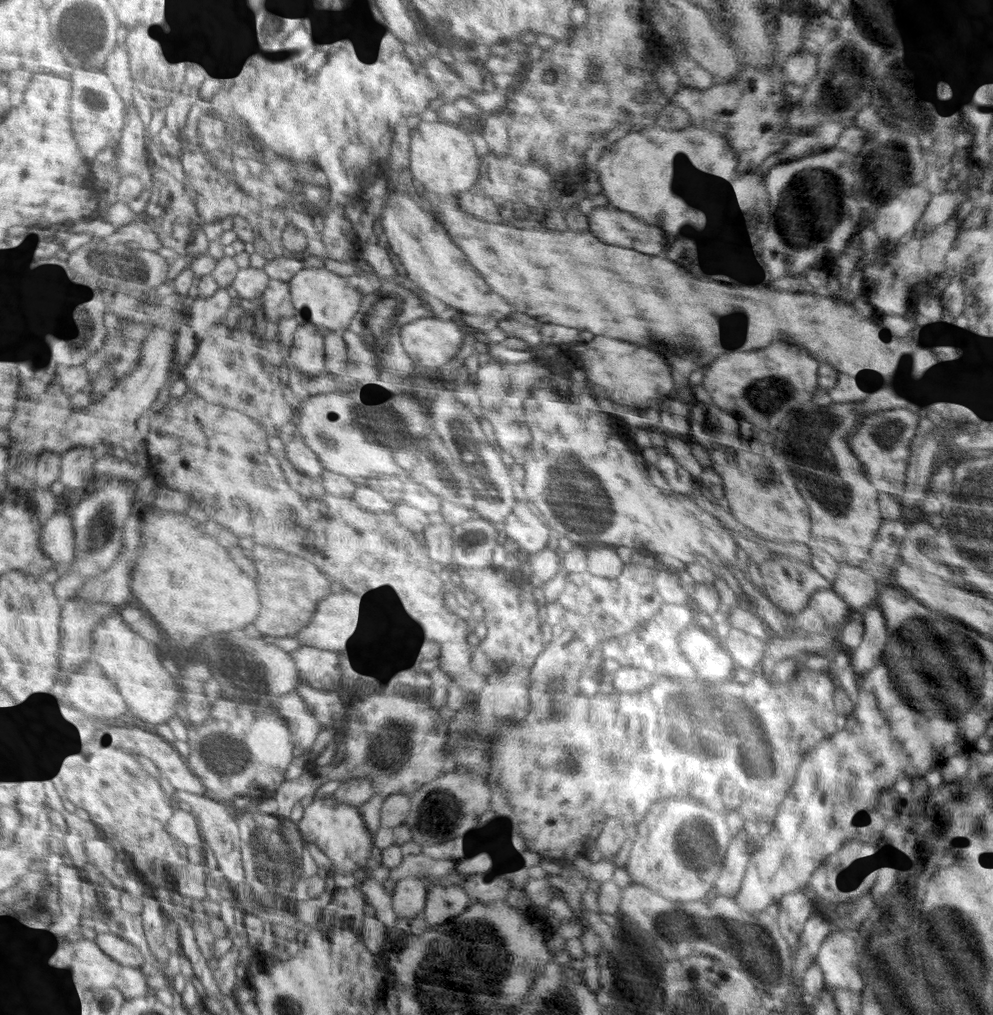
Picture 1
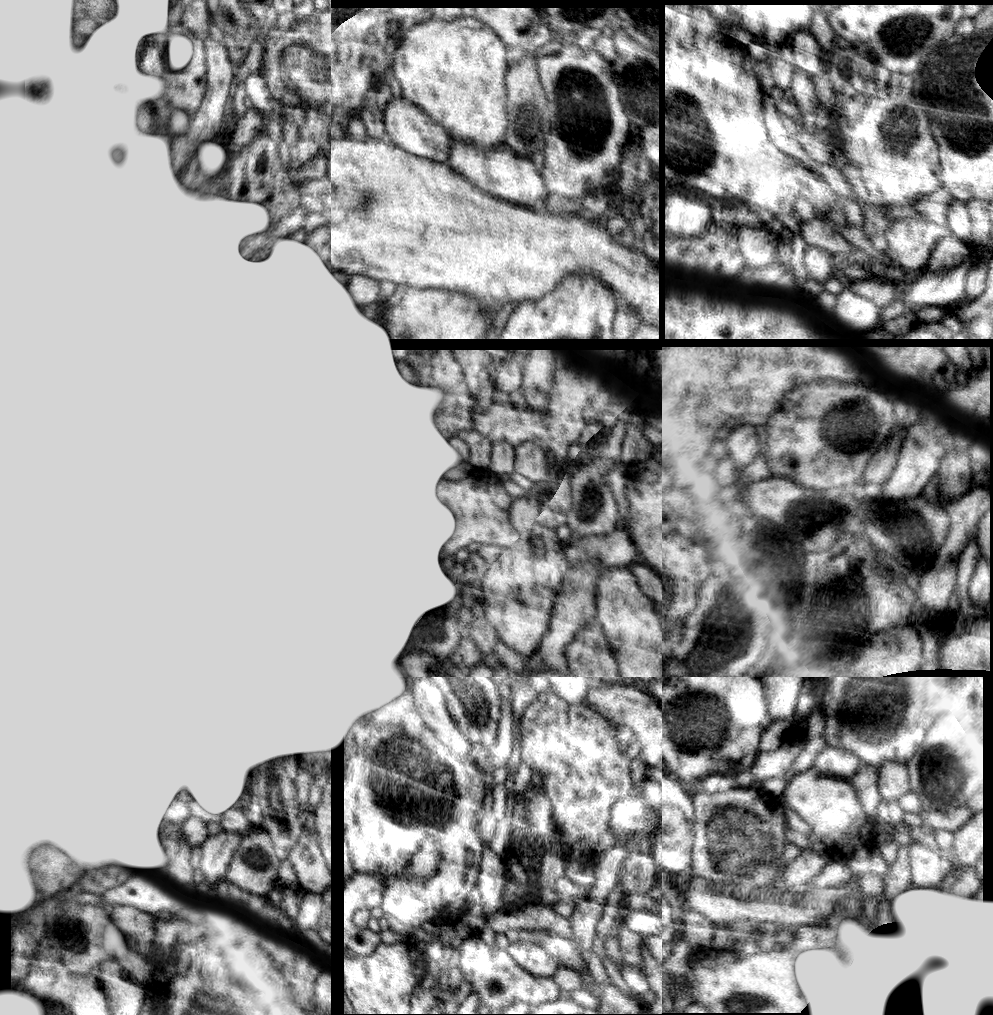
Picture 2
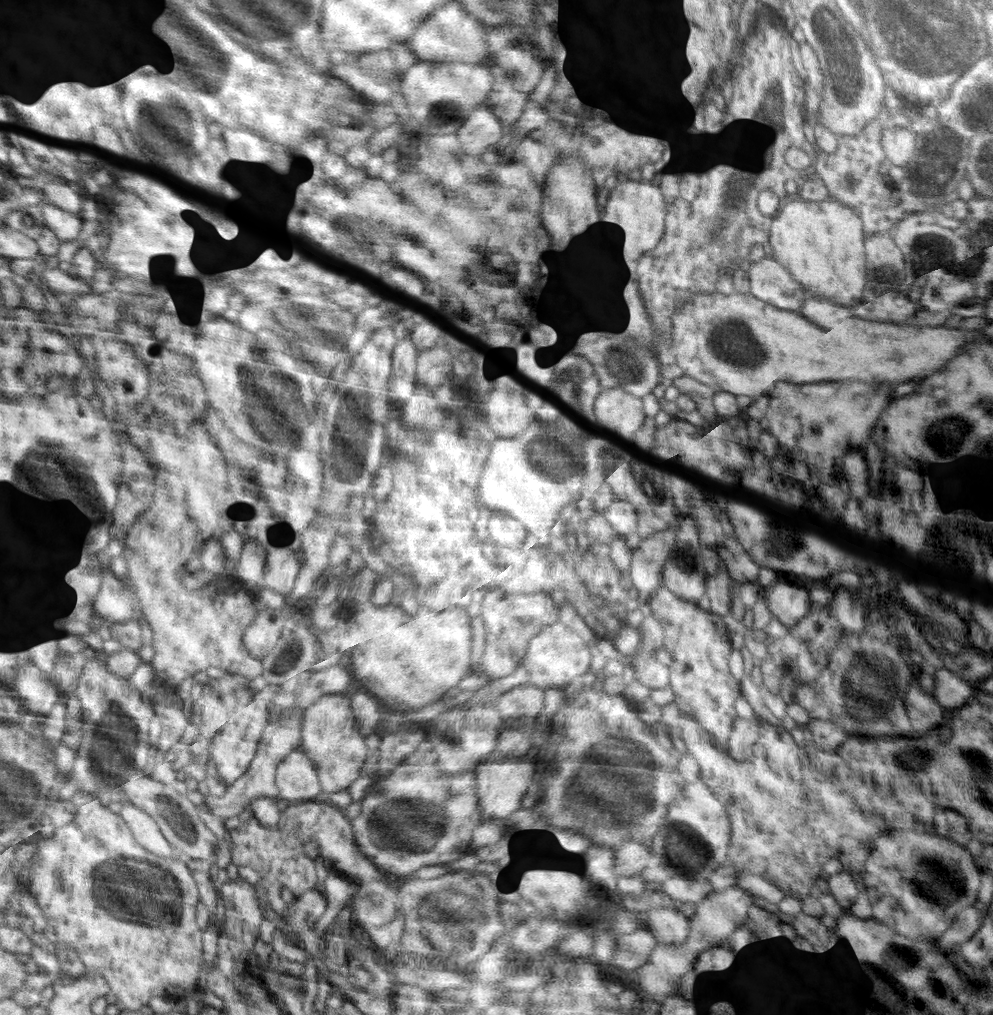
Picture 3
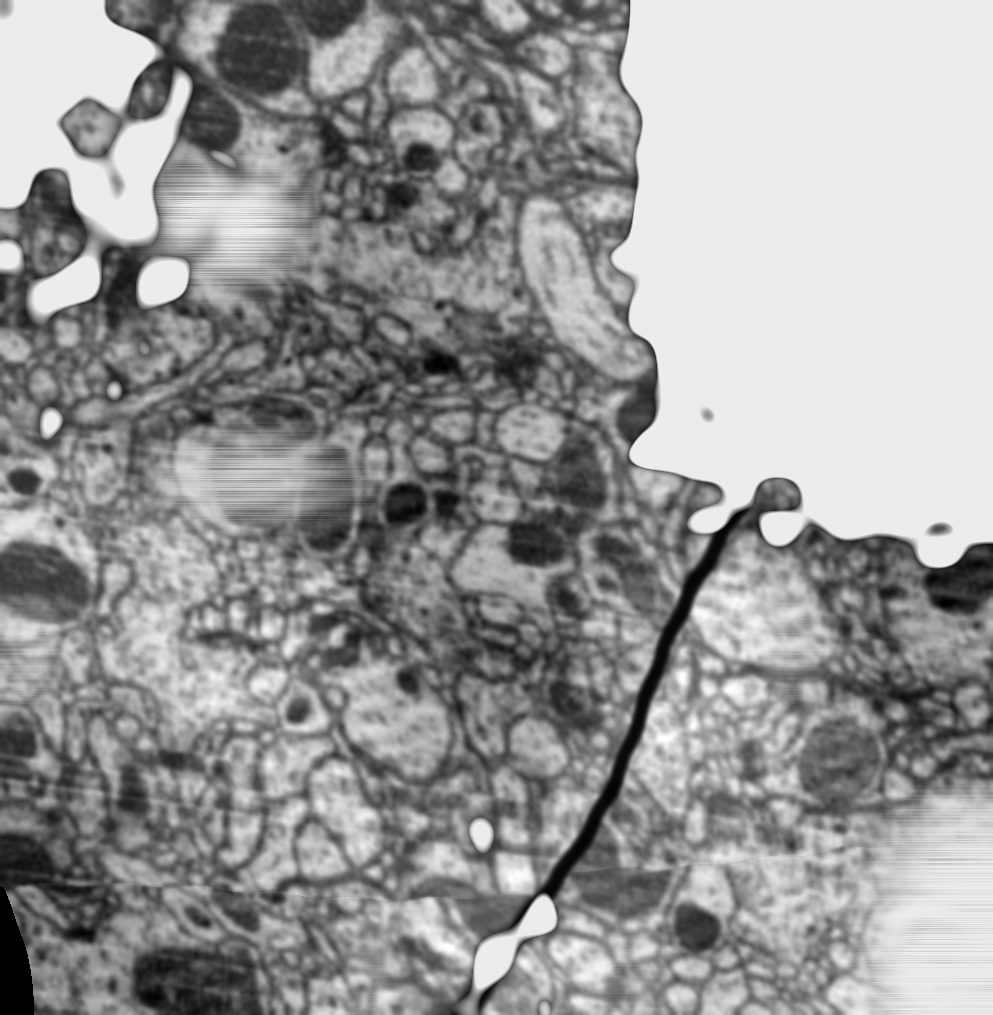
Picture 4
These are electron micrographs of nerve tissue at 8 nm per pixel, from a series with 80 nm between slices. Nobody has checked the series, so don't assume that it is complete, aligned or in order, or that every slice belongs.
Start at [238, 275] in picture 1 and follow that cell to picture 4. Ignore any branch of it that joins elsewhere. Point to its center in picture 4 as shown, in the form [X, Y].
[452, 427]

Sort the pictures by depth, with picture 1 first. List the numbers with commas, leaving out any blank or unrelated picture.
1, 2, 3, 4

